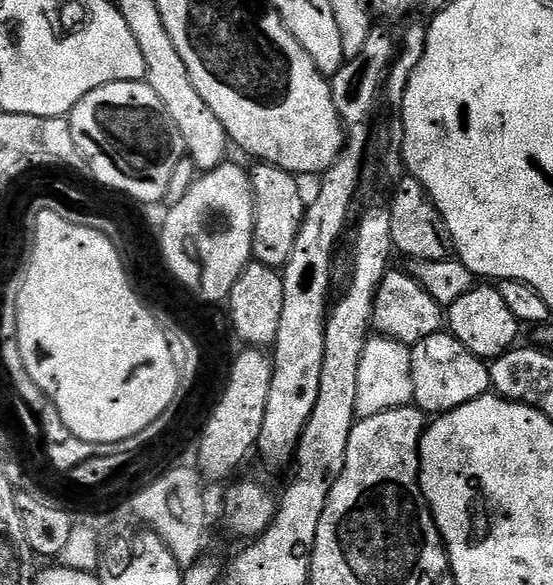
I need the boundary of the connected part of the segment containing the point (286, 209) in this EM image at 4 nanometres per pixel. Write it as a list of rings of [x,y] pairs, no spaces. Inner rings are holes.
[[[263,162],[255,165],[257,168],[250,172],[252,181],[252,198],[256,205],[256,225],[252,235],[252,254],[259,263],[265,264],[268,268],[277,270],[283,269],[284,264],[290,258],[290,250],[294,250],[294,238],[298,238],[300,223],[304,220],[306,211],[306,196],[300,193],[300,184],[293,173],[282,170],[273,164]]]

